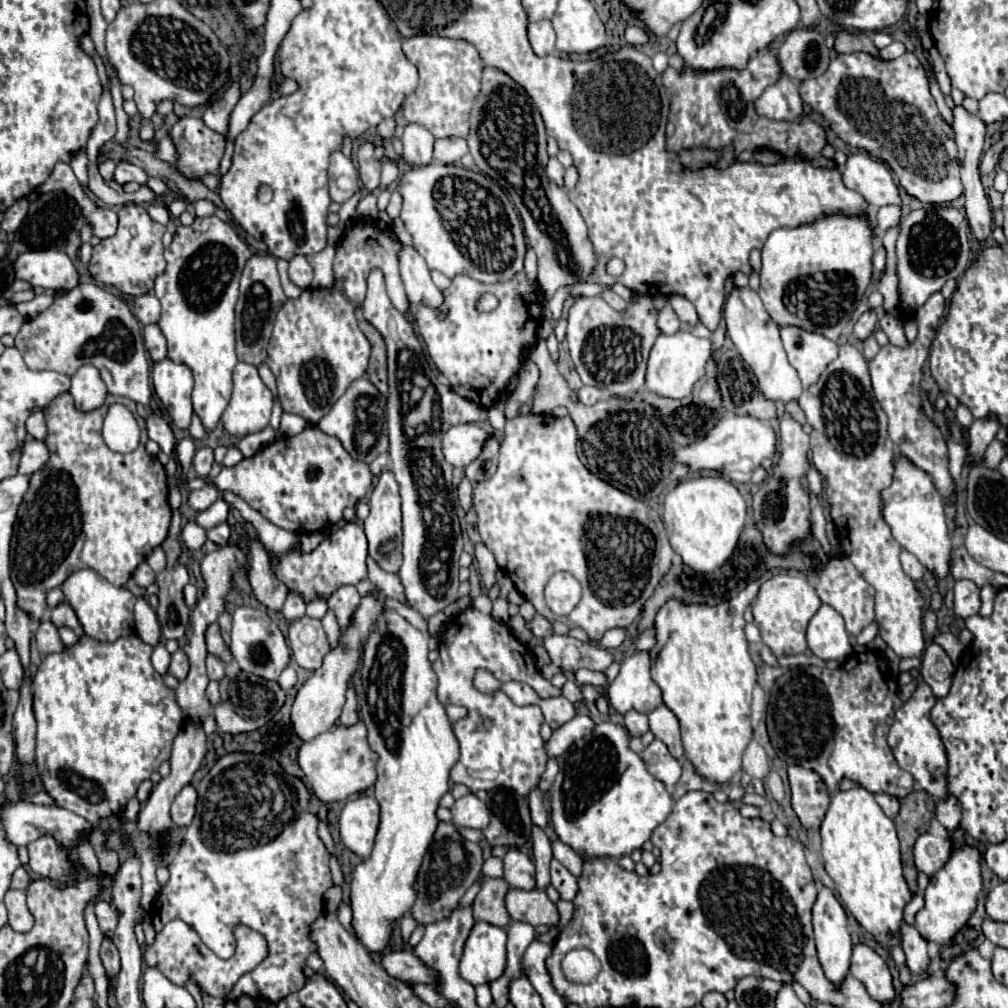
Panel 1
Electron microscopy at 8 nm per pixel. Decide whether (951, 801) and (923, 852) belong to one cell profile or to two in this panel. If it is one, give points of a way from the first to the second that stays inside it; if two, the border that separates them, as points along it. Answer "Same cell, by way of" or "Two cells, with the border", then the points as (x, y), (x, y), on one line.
Two cells, with the border (934, 818), (940, 824), (942, 824), (942, 826), (944, 826), (946, 830), (949, 830), (949, 833), (953, 834)

